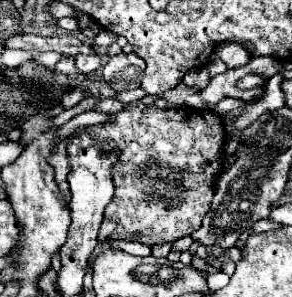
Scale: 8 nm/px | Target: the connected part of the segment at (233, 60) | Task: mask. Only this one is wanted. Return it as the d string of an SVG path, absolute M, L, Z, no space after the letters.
M226 42L226 44L218 46L216 56L218 56L228 68L244 66L244 64L248 64L248 60L250 60L250 54L246 52L246 48L242 48L242 46L236 44L236 42Z

